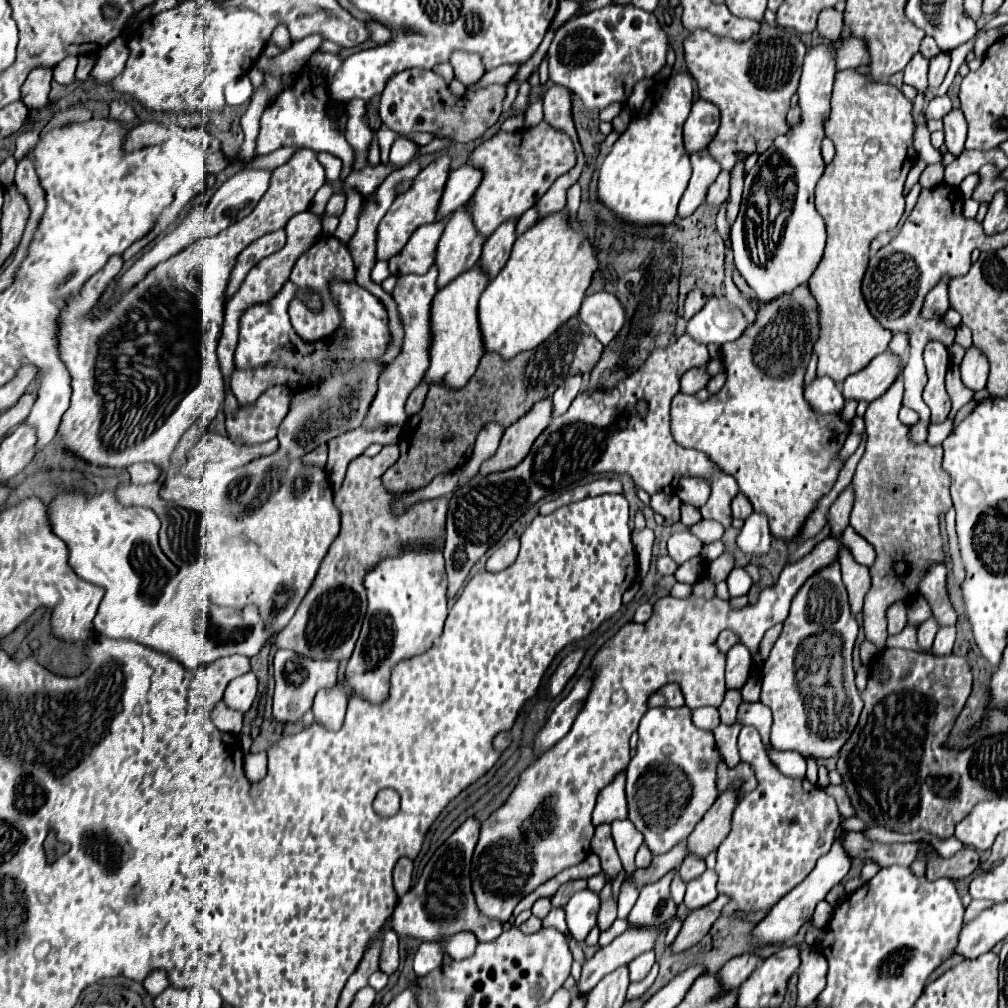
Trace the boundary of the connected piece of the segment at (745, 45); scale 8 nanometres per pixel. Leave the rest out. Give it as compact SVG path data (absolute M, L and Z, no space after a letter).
M763 22L761 32L747 42L717 38L705 30L697 30L685 40L687 68L697 80L701 98L721 110L719 132L707 146L721 170L729 172L739 152L761 154L773 144L775 136L789 132L785 114L791 96L797 92L805 52L805 44L795 32L769 26L767 22Z

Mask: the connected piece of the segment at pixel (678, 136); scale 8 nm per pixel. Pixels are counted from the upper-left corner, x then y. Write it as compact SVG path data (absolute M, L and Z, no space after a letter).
M677 74L655 84L649 90L643 110L631 120L629 128L617 138L601 164L597 200L623 222L637 226L667 226L675 220L679 198L691 176L689 156L683 150L683 124L691 104L693 84L689 74Z

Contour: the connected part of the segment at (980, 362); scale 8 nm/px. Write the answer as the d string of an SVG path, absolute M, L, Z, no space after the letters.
M969 348L969 352L965 354L965 358L961 362L963 384L975 392L983 390L985 382L987 382L987 374L989 374L989 362L985 360L985 356L981 356L981 352L977 352L977 348Z

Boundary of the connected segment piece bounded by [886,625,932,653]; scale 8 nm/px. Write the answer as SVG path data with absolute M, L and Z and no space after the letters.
M907 625L905 628L895 636L888 636L886 640L886 648L902 648L908 650L915 650L921 653L932 653L931 650L923 650L917 644L917 628L918 626Z

